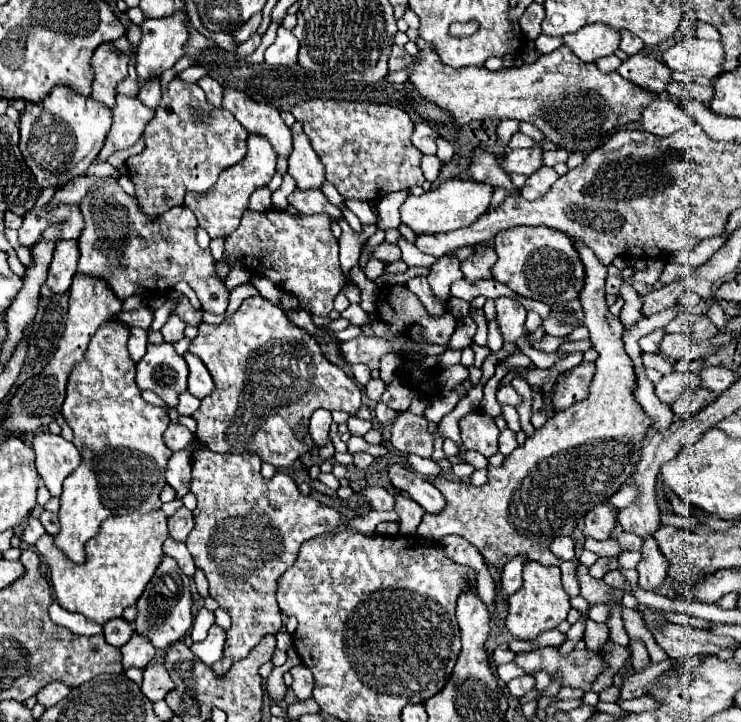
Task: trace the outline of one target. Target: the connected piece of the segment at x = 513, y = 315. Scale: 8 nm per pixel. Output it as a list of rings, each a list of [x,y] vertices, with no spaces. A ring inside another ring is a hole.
[[[502,296],[496,300],[496,320],[500,324],[504,342],[516,342],[516,338],[524,334],[526,310],[518,300]]]

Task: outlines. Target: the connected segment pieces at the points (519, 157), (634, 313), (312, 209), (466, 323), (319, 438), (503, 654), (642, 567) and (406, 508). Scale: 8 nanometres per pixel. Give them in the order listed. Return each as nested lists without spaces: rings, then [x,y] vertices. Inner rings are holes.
[[[534,144],[532,148],[524,148],[524,150],[510,150],[502,162],[504,170],[526,174],[526,176],[532,176],[542,166],[544,166],[544,156],[538,144]]]
[[[623,280],[620,294],[622,294],[624,300],[626,300],[626,304],[624,304],[622,312],[620,312],[620,320],[624,322],[624,326],[632,326],[636,320],[642,318],[642,314],[640,314],[640,306],[642,306],[640,296],[636,294],[634,286],[632,286],[628,280]]]
[[[294,190],[290,196],[288,196],[288,202],[292,206],[296,206],[302,214],[318,214],[318,212],[324,212],[336,220],[343,218],[342,212],[338,206],[332,206],[326,196],[322,194],[322,190]]]
[[[466,317],[459,322],[448,344],[449,349],[462,349],[470,346],[477,332],[477,325],[471,317]]]
[[[318,408],[312,418],[310,418],[310,434],[312,434],[312,440],[318,444],[318,446],[324,446],[328,442],[328,428],[332,424],[332,414],[324,408]]]
[[[500,644],[500,646],[496,646],[496,650],[494,650],[494,662],[496,662],[496,664],[512,662],[514,656],[516,656],[516,654],[508,648],[508,644]]]
[[[646,536],[642,540],[642,560],[636,566],[640,582],[638,586],[644,590],[656,590],[664,578],[666,578],[666,570],[668,570],[668,560],[664,558],[664,554],[658,550],[658,542],[654,542],[654,536]]]
[[[396,496],[394,512],[400,516],[400,534],[416,534],[416,528],[424,516],[424,508],[406,496]]]

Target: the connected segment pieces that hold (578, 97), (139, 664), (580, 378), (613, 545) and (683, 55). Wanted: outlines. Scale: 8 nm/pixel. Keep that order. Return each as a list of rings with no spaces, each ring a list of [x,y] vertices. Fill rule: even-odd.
[[[566,44],[552,54],[540,56],[534,64],[504,68],[500,72],[490,72],[486,68],[456,70],[442,64],[436,52],[420,50],[406,70],[418,94],[426,102],[448,110],[458,126],[484,118],[516,118],[532,122],[548,140],[566,146],[568,152],[584,150],[584,154],[598,146],[594,140],[604,132],[640,120],[642,110],[658,98],[658,94],[636,86],[616,72],[604,74],[594,62],[582,62]],[[552,92],[560,94],[552,98]]]
[[[134,634],[130,638],[130,642],[126,642],[122,648],[122,666],[126,668],[140,668],[144,670],[148,666],[148,662],[152,662],[152,658],[156,656],[154,646],[150,646],[150,642],[146,642],[146,638],[142,638],[140,634]]]
[[[582,362],[580,366],[568,370],[564,374],[564,380],[558,382],[554,394],[552,394],[552,406],[554,410],[566,410],[572,404],[586,400],[590,394],[590,384],[596,372],[596,364],[594,362]]]
[[[586,538],[584,548],[590,552],[594,552],[594,554],[598,554],[598,556],[620,556],[624,552],[622,546],[616,540],[610,540],[610,538],[602,540],[602,542],[594,542],[594,540]]]
[[[684,38],[676,46],[668,48],[662,56],[666,66],[676,72],[686,72],[690,76],[706,76],[714,80],[720,76],[724,64],[724,50],[720,42],[700,40],[700,38]]]

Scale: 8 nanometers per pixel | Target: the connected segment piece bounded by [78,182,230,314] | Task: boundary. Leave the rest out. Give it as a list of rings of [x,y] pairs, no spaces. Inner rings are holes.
[[[116,182],[92,186],[80,202],[86,230],[82,230],[78,272],[102,278],[110,284],[120,300],[128,296],[166,296],[180,280],[188,282],[196,292],[202,310],[210,314],[224,314],[230,290],[216,274],[216,260],[208,250],[196,244],[196,218],[190,208],[176,206],[160,216],[160,220],[146,218],[136,202]]]

